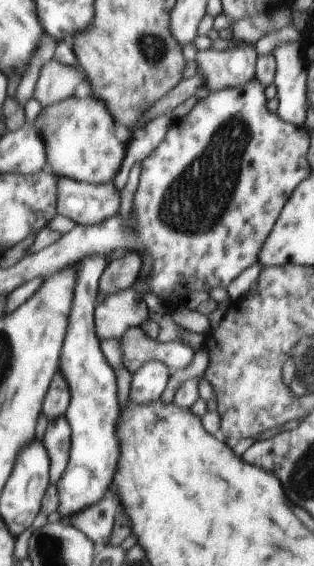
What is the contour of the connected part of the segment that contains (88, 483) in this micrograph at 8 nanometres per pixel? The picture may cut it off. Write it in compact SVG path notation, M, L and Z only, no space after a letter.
M103 254L91 255L79 262L78 269L75 311L71 311L71 331L67 331L67 343L63 347L61 359L61 371L71 385L71 401L66 413L72 429L70 460L58 481L59 514L66 523L107 495L121 457L121 441L117 435L117 425L121 419L117 375L99 345L96 331L97 295L100 292L100 279L107 269L107 261Z

